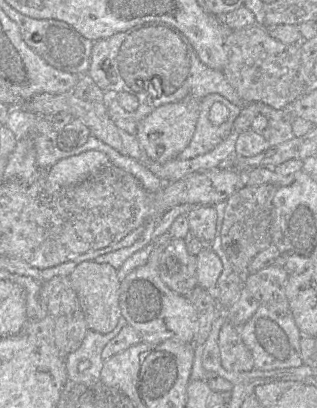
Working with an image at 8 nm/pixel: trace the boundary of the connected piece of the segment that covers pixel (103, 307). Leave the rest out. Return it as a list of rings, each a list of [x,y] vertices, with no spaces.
[[[84,261],[75,268],[69,279],[79,297],[88,329],[101,334],[113,331],[122,316],[119,304],[121,282],[118,279],[118,271],[110,264]]]

